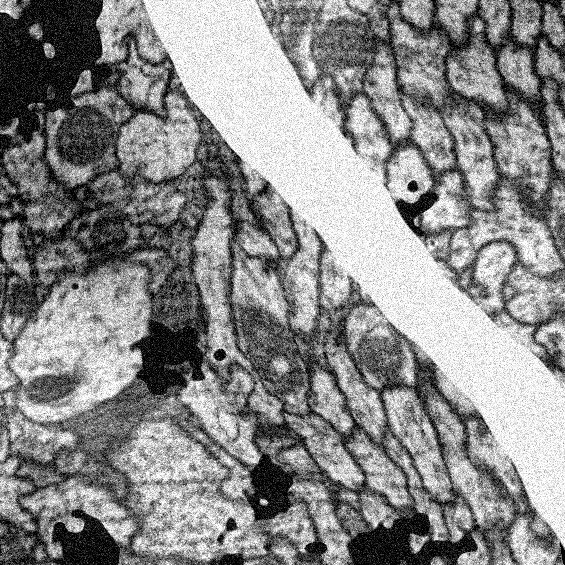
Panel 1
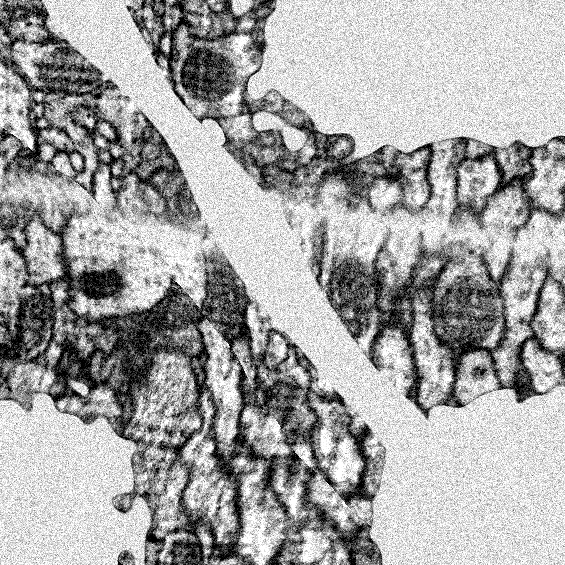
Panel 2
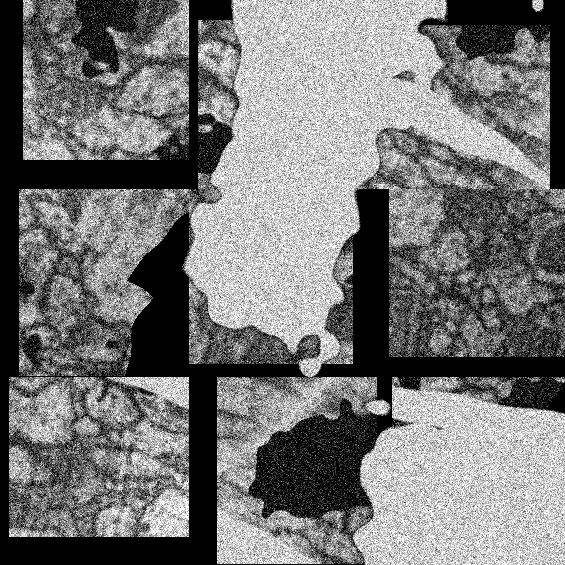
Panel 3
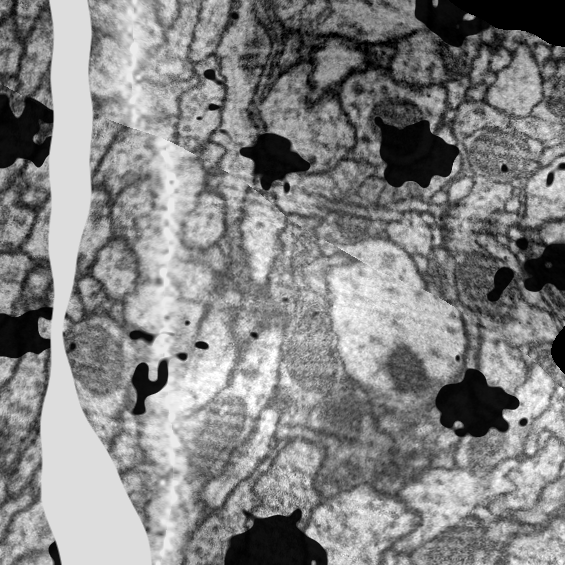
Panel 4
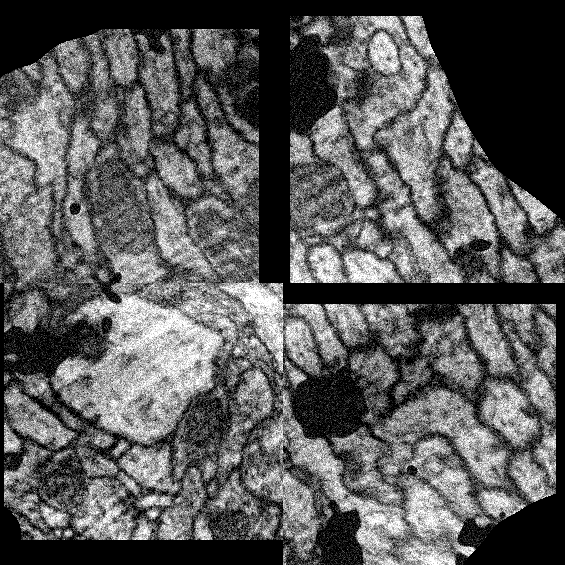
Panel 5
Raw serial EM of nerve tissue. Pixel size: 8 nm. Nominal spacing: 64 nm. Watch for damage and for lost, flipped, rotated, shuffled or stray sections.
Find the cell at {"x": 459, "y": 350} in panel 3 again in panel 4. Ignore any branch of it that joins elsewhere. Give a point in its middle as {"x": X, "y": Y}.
{"x": 505, "y": 222}

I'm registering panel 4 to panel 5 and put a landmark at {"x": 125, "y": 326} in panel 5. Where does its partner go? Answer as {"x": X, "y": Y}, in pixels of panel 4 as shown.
{"x": 366, "y": 335}

